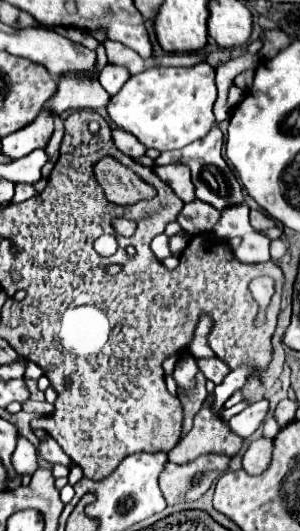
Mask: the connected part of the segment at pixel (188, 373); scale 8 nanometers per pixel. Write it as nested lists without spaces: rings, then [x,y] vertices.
[[[189,356],[185,360],[179,360],[177,362],[177,368],[175,368],[175,380],[177,380],[177,386],[179,388],[193,388],[195,386],[195,374],[197,374],[197,364],[195,364],[195,358]]]

